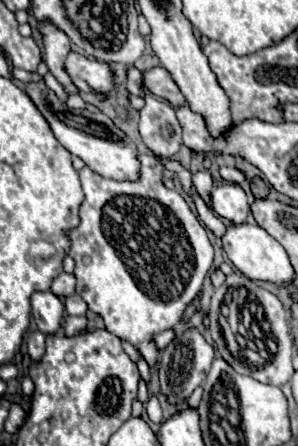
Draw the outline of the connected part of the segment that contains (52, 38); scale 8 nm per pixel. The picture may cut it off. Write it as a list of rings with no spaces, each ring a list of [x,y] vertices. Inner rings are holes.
[[[40,20],[38,22],[38,32],[42,34],[42,44],[44,44],[44,62],[48,64],[48,70],[52,72],[52,76],[66,88],[66,92],[76,94],[76,86],[68,80],[68,76],[64,74],[64,58],[68,56],[68,52],[72,50],[72,42],[68,40],[68,36],[64,36],[64,32],[60,32],[60,28],[56,28],[56,24],[52,24],[50,20]]]

